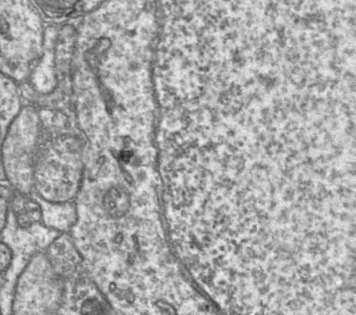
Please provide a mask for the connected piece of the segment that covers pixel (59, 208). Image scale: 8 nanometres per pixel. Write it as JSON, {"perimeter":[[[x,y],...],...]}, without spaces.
{"perimeter":[[[36,191],[30,192],[28,198],[35,201],[41,208],[42,223],[62,233],[69,233],[77,221],[75,200],[65,203],[53,203],[42,198]]]}

